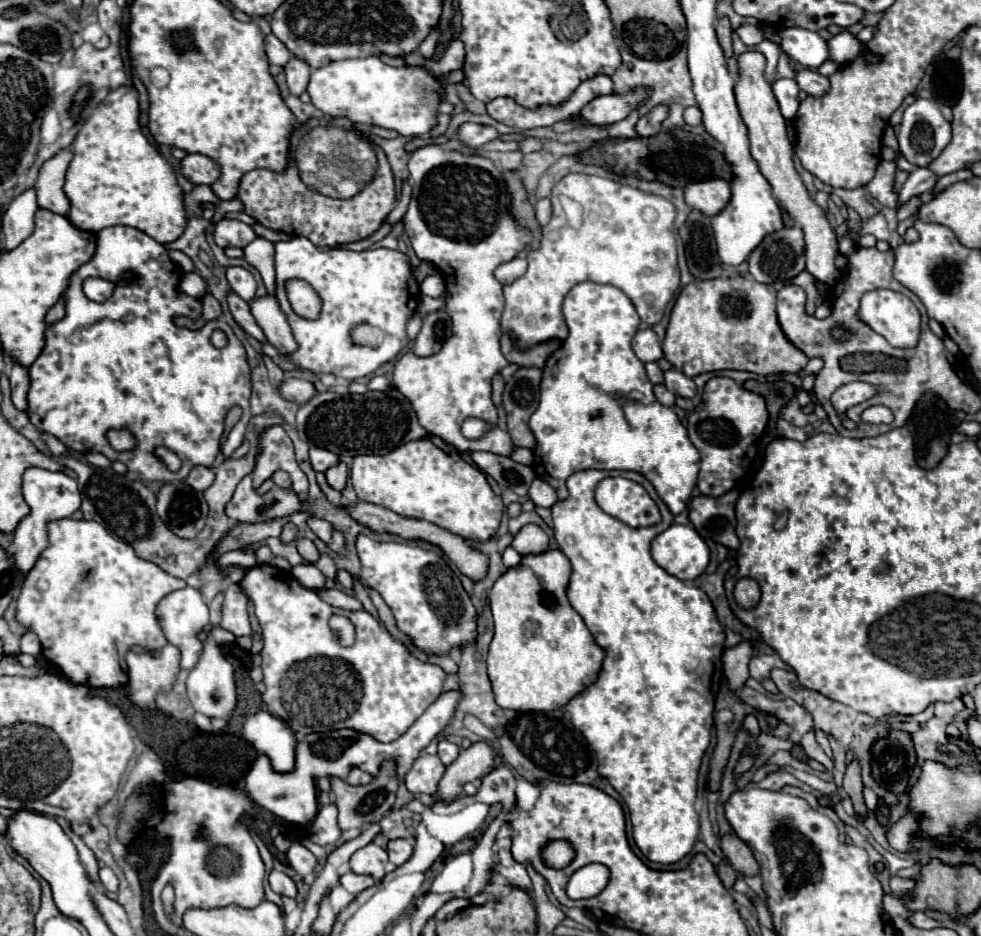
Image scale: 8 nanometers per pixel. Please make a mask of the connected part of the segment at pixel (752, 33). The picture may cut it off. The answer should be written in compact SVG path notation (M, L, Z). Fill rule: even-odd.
M748 23L736 27L734 33L736 33L748 47L754 47L754 45L758 45L758 43L764 39L764 35L762 35L754 25L748 25Z

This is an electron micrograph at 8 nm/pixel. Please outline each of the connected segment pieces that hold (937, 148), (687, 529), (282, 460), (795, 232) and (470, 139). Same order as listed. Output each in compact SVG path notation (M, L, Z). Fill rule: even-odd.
M916 99L912 105L906 107L904 117L902 117L902 123L900 123L900 131L898 131L900 155L904 159L908 159L910 163L918 165L918 167L926 167L950 143L950 131L952 131L952 127L944 119L944 115L940 113L936 101L932 101L932 99Z
M672 523L652 541L654 561L678 577L680 581L694 581L708 567L708 545L690 525Z
M270 425L260 433L258 439L260 453L256 457L256 465L252 471L252 483L254 489L258 489L266 479L274 475L274 471L282 469L292 479L292 489L300 499L308 497L308 479L304 471L298 467L298 461L294 457L294 447L290 437L286 435L282 425Z
M784 227L768 235L748 257L750 275L758 283L792 281L804 269L804 233L800 227Z
M462 123L458 127L458 133L456 135L458 135L458 139L460 139L462 145L472 147L472 149L482 147L484 143L488 143L488 141L492 141L492 139L498 137L498 133L496 133L494 127L476 125L476 123Z

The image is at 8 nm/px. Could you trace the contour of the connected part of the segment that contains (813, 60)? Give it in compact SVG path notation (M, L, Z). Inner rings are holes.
M786 27L778 31L780 49L796 63L808 69L818 69L828 59L828 45L816 33L802 27Z

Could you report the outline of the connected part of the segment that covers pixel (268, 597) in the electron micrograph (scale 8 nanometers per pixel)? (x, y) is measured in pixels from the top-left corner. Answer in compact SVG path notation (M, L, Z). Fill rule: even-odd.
M256 565L246 571L240 581L242 593L254 603L254 613L262 625L262 671L266 691L262 695L268 711L282 719L294 733L310 733L318 725L320 731L334 731L342 727L352 727L358 731L372 733L374 739L390 743L398 739L442 693L442 683L446 673L432 663L422 663L400 643L394 641L386 629L366 611L342 611L320 599L318 591L306 589L290 573L280 571L272 565ZM332 615L348 617L356 627L356 643L352 647L342 647L334 639L328 619Z

